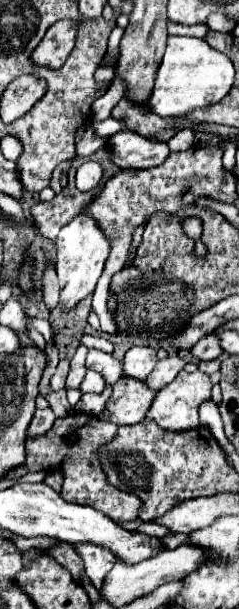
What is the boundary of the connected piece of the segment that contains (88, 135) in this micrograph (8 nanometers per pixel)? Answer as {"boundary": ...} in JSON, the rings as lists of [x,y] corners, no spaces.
{"boundary":[[[85,127],[85,129],[81,129],[81,133],[77,133],[77,155],[89,157],[89,155],[93,155],[105,143],[107,141],[95,137],[95,133],[89,127]]]}

